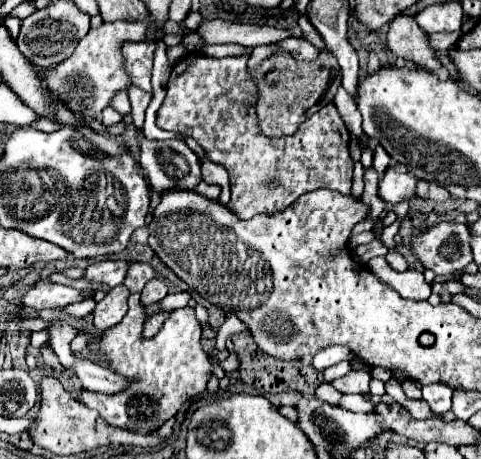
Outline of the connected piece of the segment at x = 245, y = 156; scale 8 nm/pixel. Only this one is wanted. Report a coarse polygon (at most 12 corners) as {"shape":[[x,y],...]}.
{"shape":[[248,55],[172,67],[156,125],[226,167],[240,219],[320,187],[350,195],[328,103],[268,139]]}

